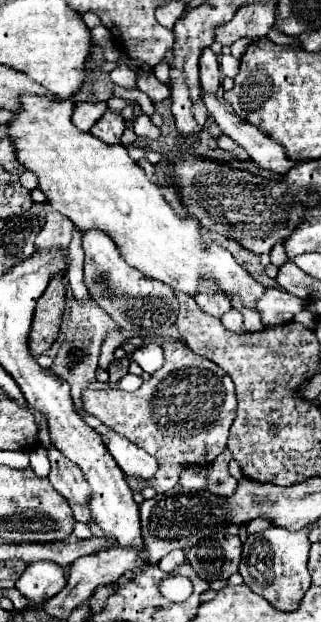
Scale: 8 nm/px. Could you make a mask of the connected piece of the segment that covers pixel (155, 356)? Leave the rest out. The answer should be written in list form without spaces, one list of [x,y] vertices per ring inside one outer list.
[[[148,344],[144,348],[138,348],[130,358],[134,362],[138,362],[144,372],[150,372],[150,374],[160,370],[162,364],[164,364],[164,352],[158,344]]]

